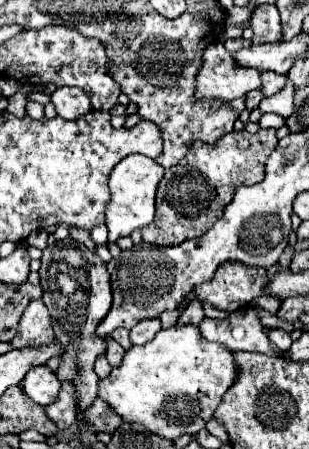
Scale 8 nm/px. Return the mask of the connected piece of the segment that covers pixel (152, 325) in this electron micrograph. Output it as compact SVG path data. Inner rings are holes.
M147 319L147 321L137 323L131 329L131 343L133 345L145 345L147 341L151 341L157 335L159 329L161 329L161 319Z

